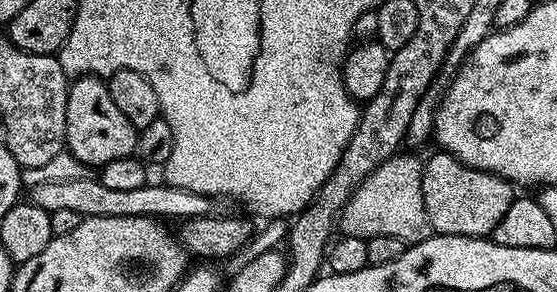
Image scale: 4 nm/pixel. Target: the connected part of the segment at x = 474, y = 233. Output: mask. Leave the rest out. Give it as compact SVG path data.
M437 152L425 159L422 168L424 208L434 234L451 234L461 238L486 238L493 235L504 212L514 203L515 183L495 174L465 166L451 154Z

